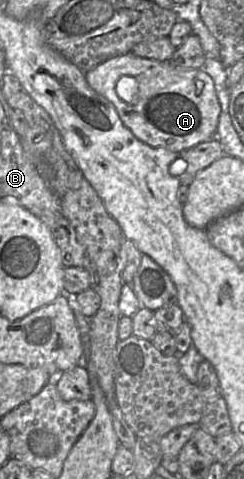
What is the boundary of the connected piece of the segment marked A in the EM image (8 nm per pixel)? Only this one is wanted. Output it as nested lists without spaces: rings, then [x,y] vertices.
[[[132,53],[108,59],[85,73],[89,86],[115,107],[122,123],[143,143],[163,147],[179,153],[211,140],[217,131],[221,106],[214,81],[202,69],[179,69],[169,61],[157,61],[135,56]]]

